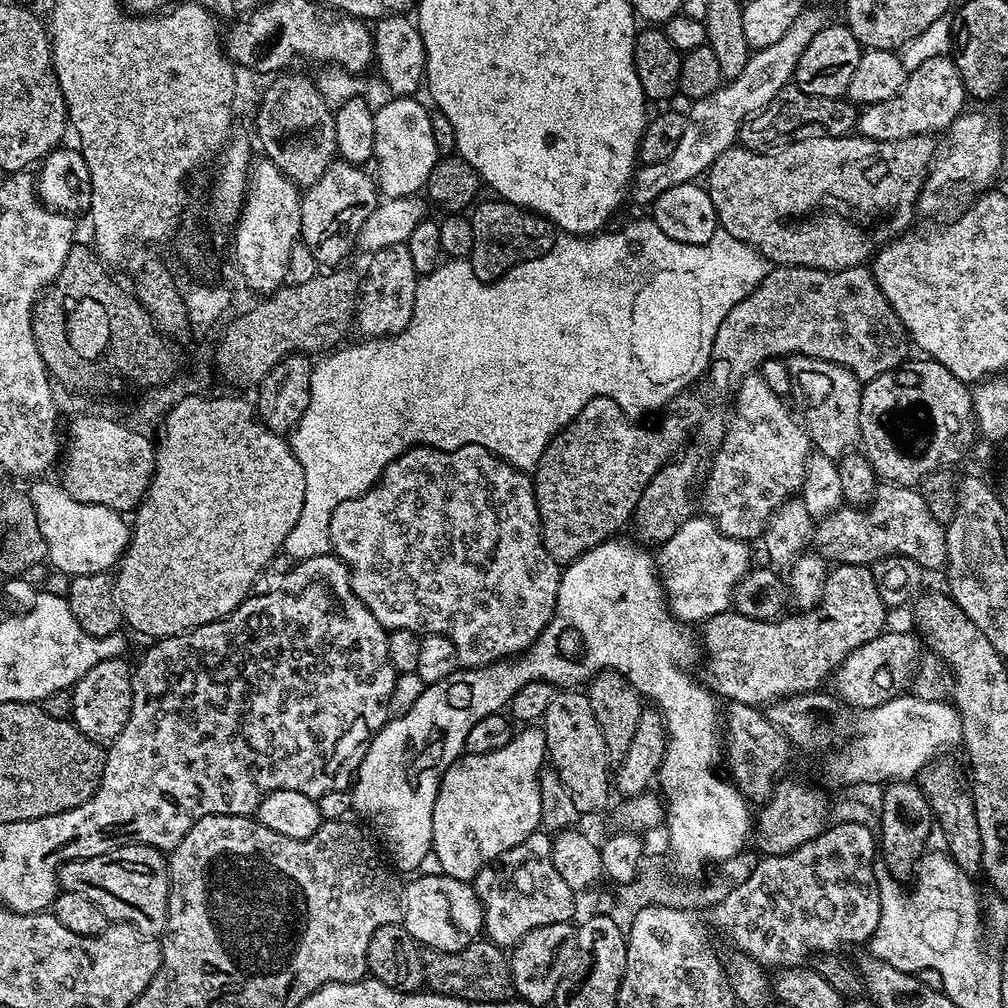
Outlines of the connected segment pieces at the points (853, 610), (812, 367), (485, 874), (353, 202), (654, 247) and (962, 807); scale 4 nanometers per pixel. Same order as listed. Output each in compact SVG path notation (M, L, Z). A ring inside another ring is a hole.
M862 564L835 565L829 571L825 589L822 590L821 600L816 607L795 615L788 614L779 620L755 620L729 610L714 614L710 619L703 621L704 652L708 655L704 660L703 679L707 687L717 697L725 696L725 701L753 706L767 706L783 696L816 692L819 684L824 679L825 683L851 652L879 636L886 628L886 609L882 598L878 598L874 574L871 567Z
M794 355L787 357L786 363L792 383L792 396L798 405L802 423L808 430L811 447L826 458L839 461L841 456L860 444L861 380L850 369L824 359Z
M543 830L531 832L518 846L510 846L497 860L490 861L474 878L476 897L484 907L483 935L505 950L540 926L567 924L573 919L574 891L555 869L552 842L553 837Z
M337 158L332 161L326 174L322 174L322 178L318 178L318 182L314 182L314 186L310 186L300 197L300 240L310 250L310 254L314 254L314 262L318 262L321 269L335 270L345 263L344 259L351 254L352 247L357 247L362 222L366 222L366 218L370 218L370 214L376 209L378 185L375 179L369 173L367 176L364 171L359 164L347 164L345 160Z
M650 218L632 220L617 232L608 231L591 236L561 235L549 252L530 262L514 266L514 270L510 270L501 280L491 282L477 278L468 260L448 260L441 263L417 283L414 314L404 329L387 338L368 338L360 342L364 344L352 344L349 348L337 347L331 354L313 363L310 406L306 406L306 414L302 414L290 433L292 454L298 458L302 474L306 474L306 498L302 502L302 514L298 514L298 522L294 522L294 530L290 530L283 547L285 553L289 552L293 556L293 561L329 555L332 546L330 518L334 510L338 510L342 502L373 488L383 474L384 467L410 448L423 446L453 452L455 448L473 444L490 450L510 466L528 474L535 469L549 442L595 396L604 396L629 417L640 418L643 412L659 413L671 402L673 396L679 396L684 389L691 389L705 375L714 334L718 334L722 318L726 318L734 305L742 302L742 298L746 298L759 286L760 280L768 273L769 261L763 259L749 244L743 244L723 230L716 231L714 238L710 238L710 242L705 244L674 242L674 238L666 238L666 234L662 234L662 230L658 230L658 226ZM472 404L480 404L480 409L476 412Z
M940 758L929 764L919 777L918 783L924 792L924 797L930 802L938 832L944 835L944 840L948 843L946 852L966 875L973 877L982 868L980 863L982 842L978 834L978 818L972 805L969 789L962 779L961 765L959 768L954 761L944 759L948 758ZM960 776L962 781L960 781Z

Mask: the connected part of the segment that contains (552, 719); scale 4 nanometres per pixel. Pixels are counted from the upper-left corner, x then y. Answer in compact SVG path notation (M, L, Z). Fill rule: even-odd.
M580 690L557 691L554 702L546 706L542 731L547 759L562 778L576 809L582 814L602 811L608 804L608 792L610 796L610 761L587 695Z

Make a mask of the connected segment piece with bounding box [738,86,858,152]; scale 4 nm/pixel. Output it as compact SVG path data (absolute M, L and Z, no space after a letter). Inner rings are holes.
M789 86L783 88L762 111L756 113L741 127L738 140L743 147L748 148L751 152L767 152L773 146L787 141L789 137L796 134L791 134L791 132L796 132L799 128L806 127L807 124L817 124L820 127L817 129L823 130L830 136L847 136L857 127L857 117L857 105L847 98L811 96L801 88Z

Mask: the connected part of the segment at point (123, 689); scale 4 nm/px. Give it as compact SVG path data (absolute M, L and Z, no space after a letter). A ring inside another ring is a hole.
M117 658L98 662L82 679L73 684L70 693L72 695L71 721L76 729L86 738L101 746L110 746L122 734L126 722L130 718L132 709L132 673L133 665L127 664L127 659Z

